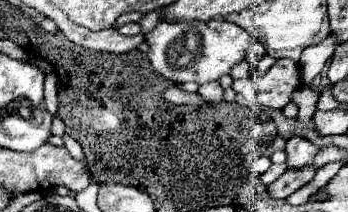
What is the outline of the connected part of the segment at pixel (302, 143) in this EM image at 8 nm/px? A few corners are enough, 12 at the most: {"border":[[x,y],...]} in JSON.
{"border":[[303,137],[287,141],[285,165],[299,169],[313,163],[321,149]]}

